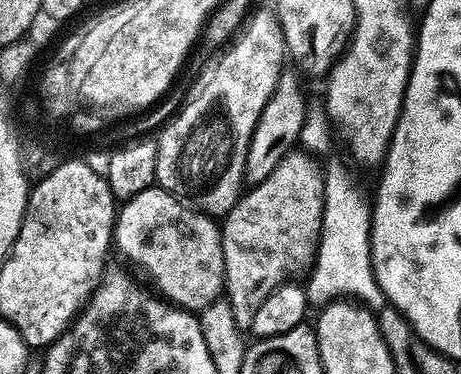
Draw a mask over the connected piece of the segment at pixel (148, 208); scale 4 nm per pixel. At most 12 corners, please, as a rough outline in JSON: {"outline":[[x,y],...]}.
{"outline":[[160,187],[128,198],[115,245],[190,311],[222,296],[221,230]]}

